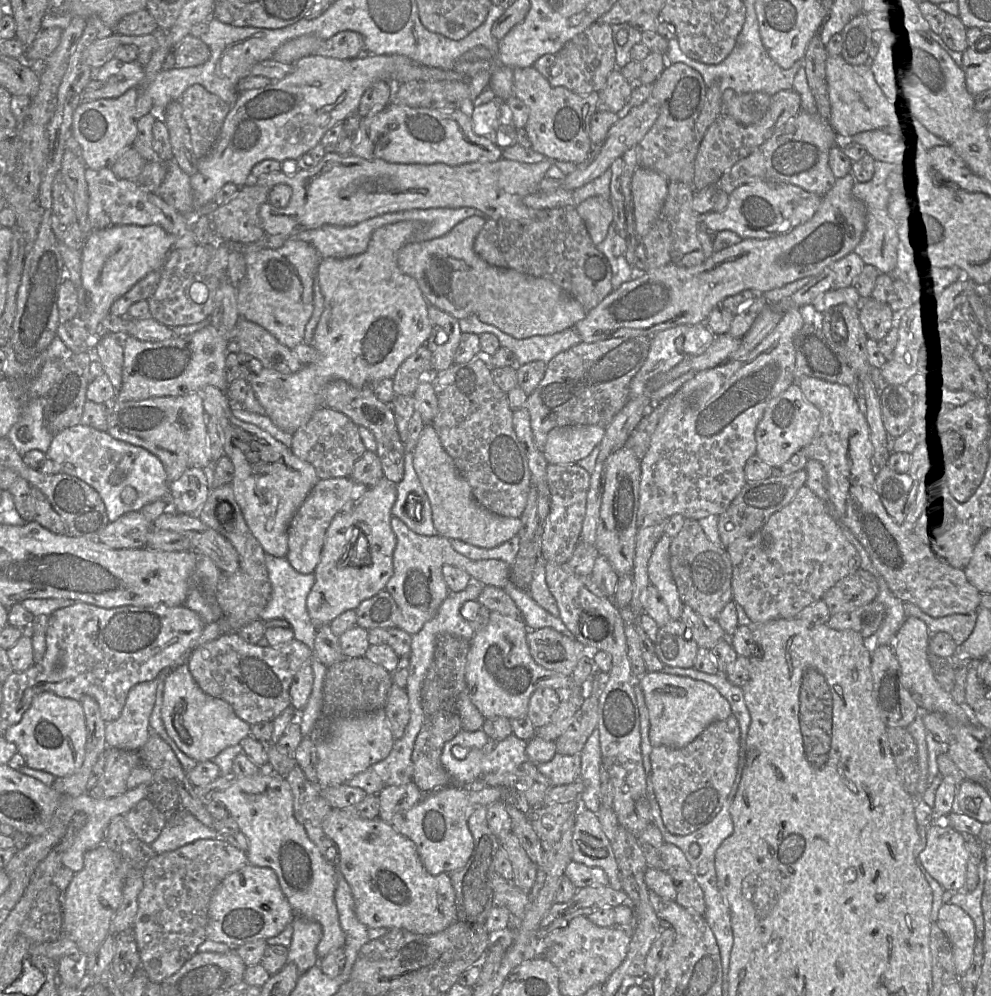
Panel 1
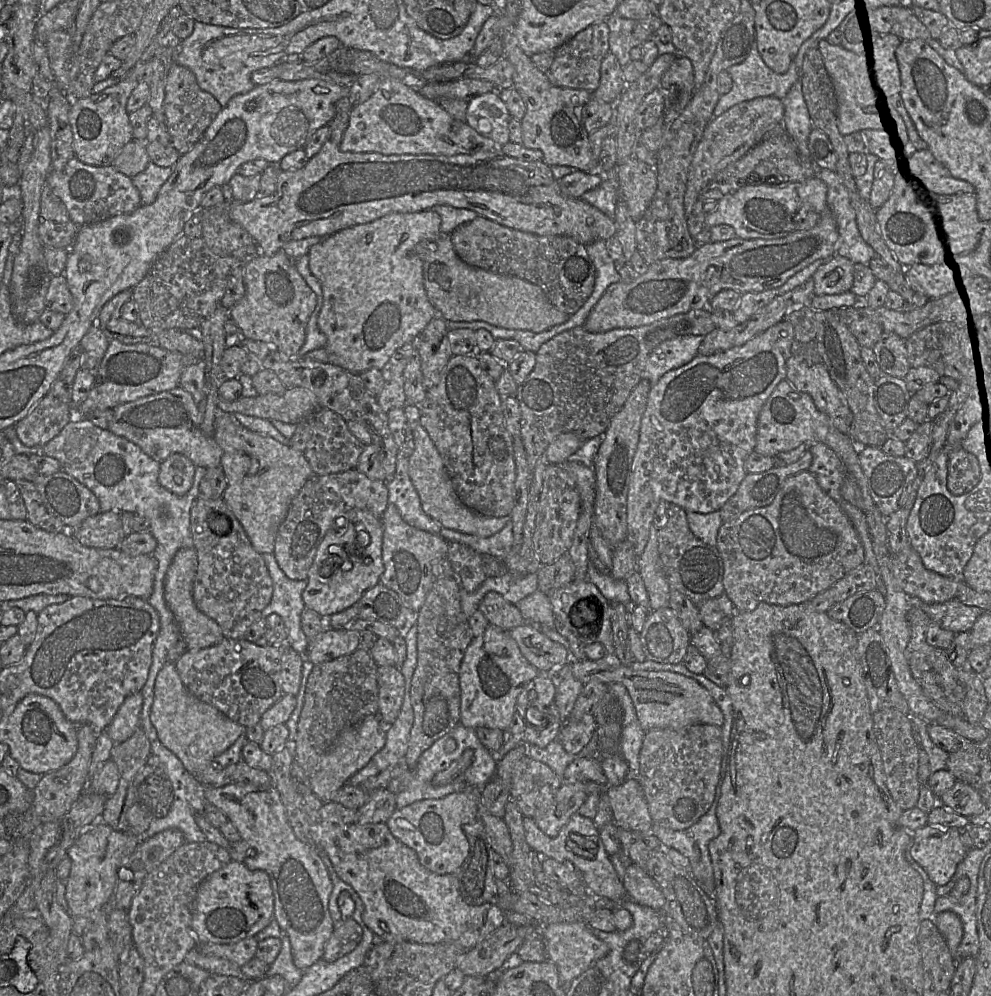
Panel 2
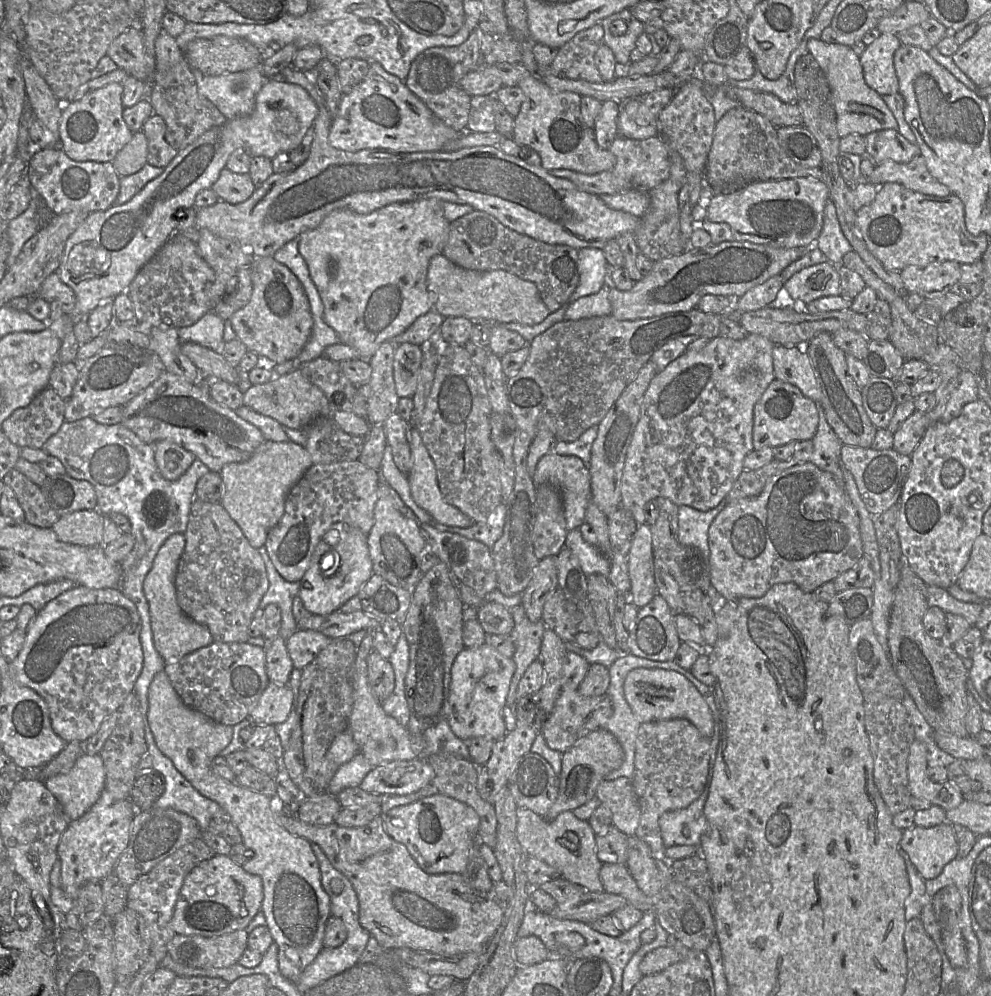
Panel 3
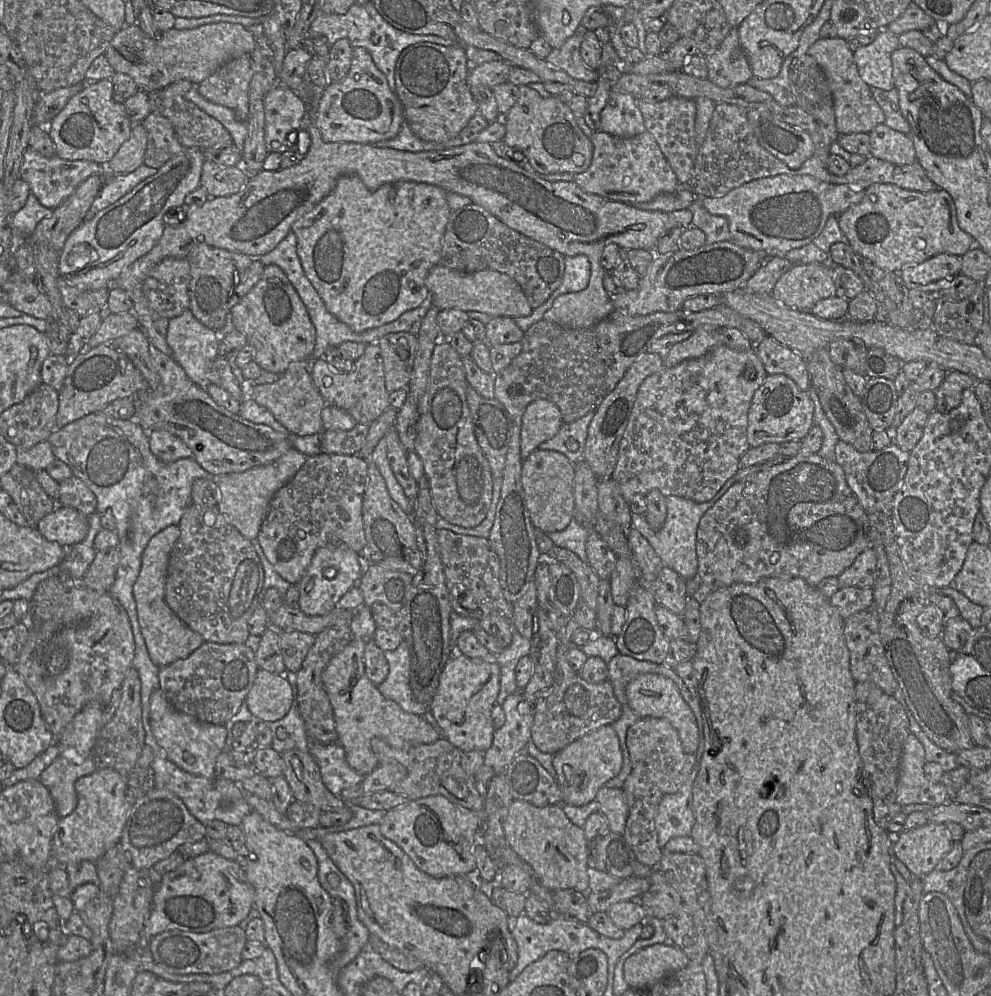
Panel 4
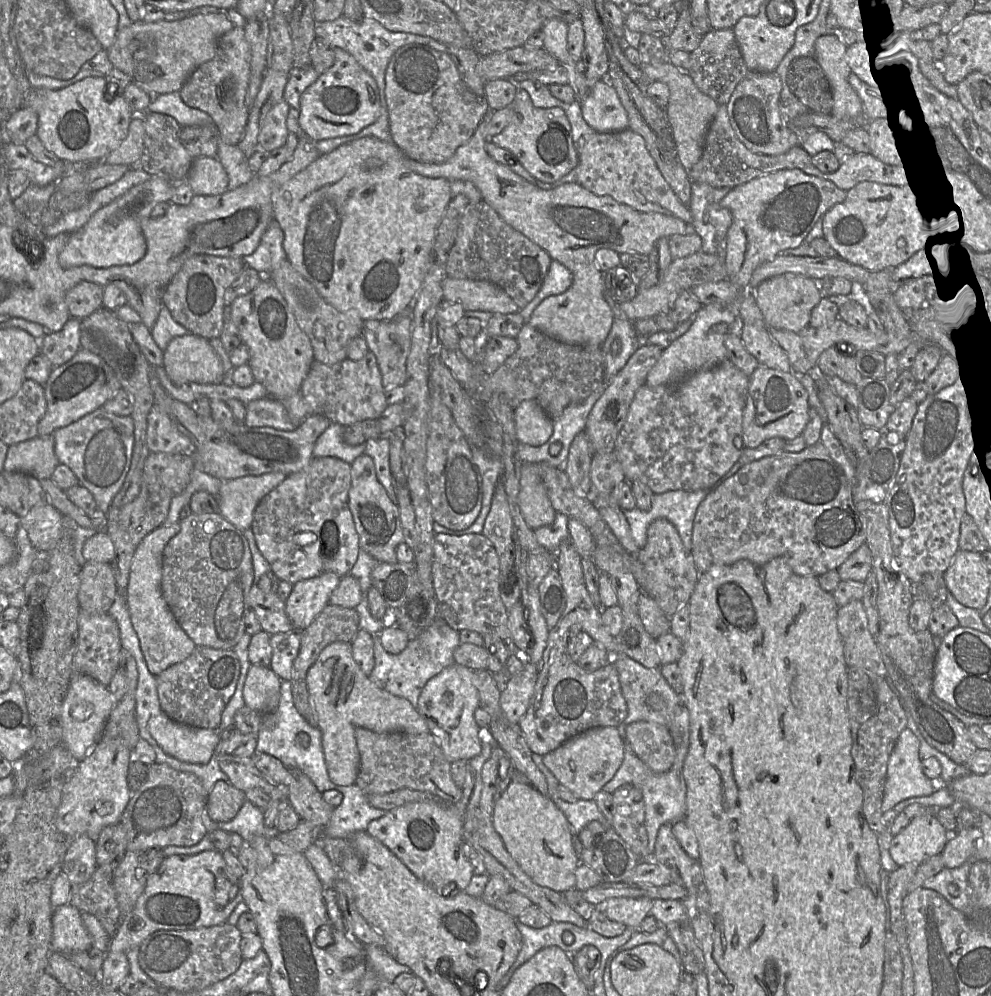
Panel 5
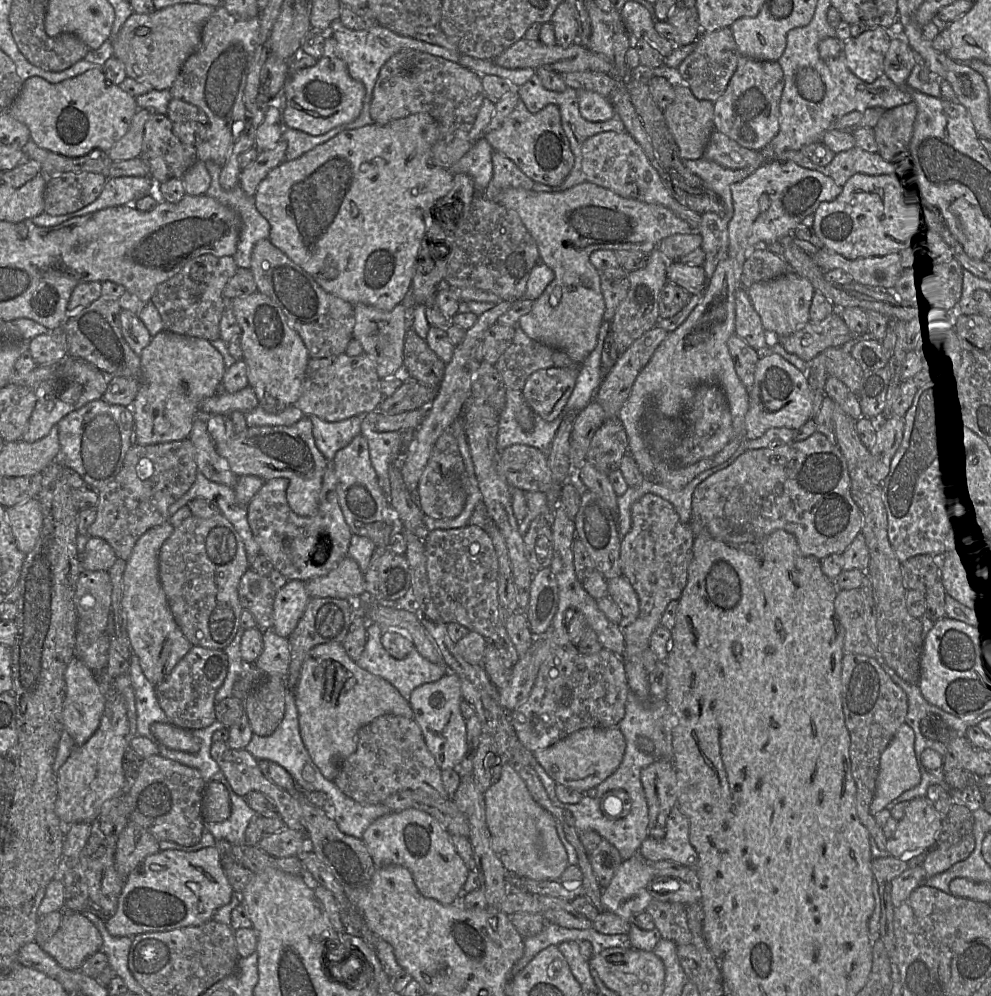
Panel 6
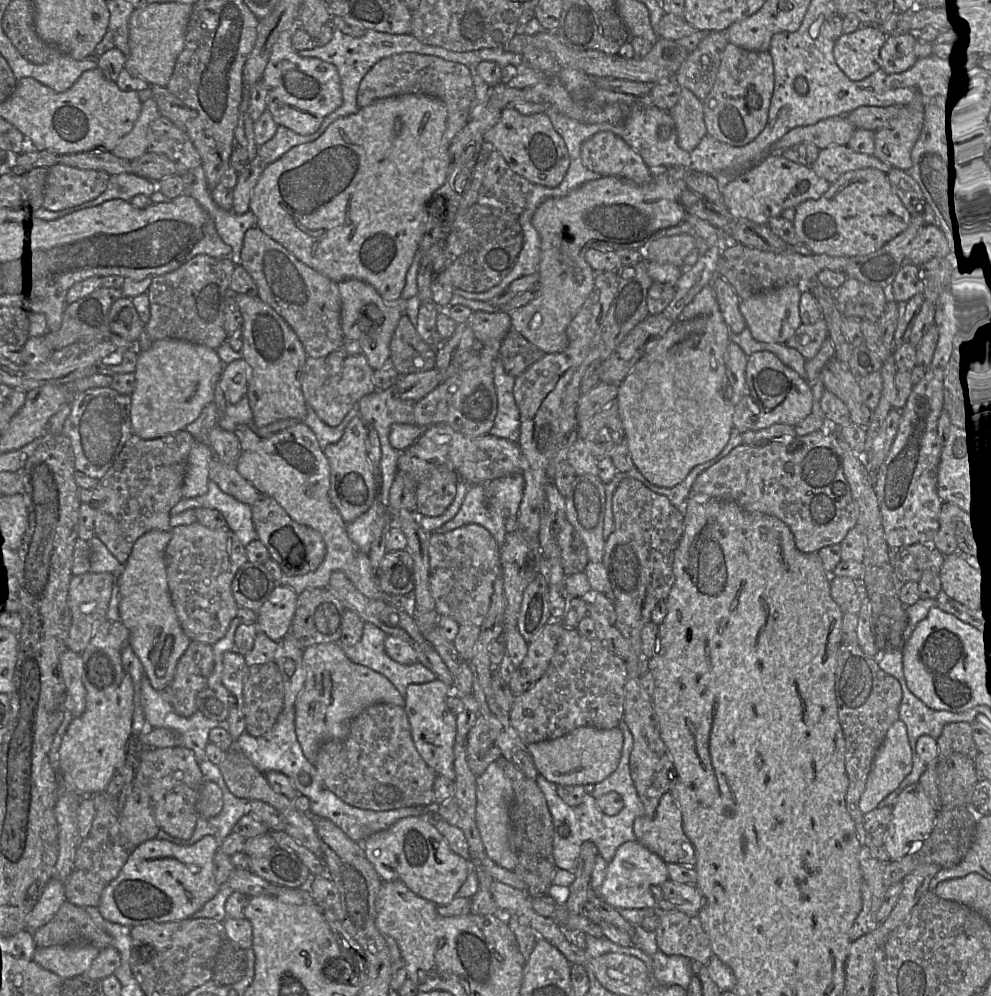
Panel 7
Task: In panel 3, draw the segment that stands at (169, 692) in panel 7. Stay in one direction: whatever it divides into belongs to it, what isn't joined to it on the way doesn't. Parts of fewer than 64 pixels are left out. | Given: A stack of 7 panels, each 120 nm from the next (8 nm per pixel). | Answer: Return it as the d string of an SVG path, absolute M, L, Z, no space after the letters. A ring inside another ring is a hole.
M213 641L210 645L199 648L177 661L166 663L164 671L186 706L203 713L218 723L229 726L234 726L250 717L251 711L257 706L261 695L270 682L266 673L265 649L248 642L223 643Z

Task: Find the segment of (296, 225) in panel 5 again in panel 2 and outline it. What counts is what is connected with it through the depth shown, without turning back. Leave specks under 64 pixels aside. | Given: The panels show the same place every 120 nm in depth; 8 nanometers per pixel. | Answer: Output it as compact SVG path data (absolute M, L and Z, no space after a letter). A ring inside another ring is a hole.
M433 210L408 213L392 213L369 223L356 225L338 231L332 235L324 237L319 243L313 245L308 253L309 268L312 274L318 279L323 291L323 305L318 316L318 326L320 331L326 336L326 351L330 363L340 366L348 371L360 374L371 368L382 369L389 361L392 354L408 343L414 343L425 327L437 316L439 316L435 306L428 298L424 286L424 268L422 260L414 253L414 249L421 242L435 240L441 235L441 216Z

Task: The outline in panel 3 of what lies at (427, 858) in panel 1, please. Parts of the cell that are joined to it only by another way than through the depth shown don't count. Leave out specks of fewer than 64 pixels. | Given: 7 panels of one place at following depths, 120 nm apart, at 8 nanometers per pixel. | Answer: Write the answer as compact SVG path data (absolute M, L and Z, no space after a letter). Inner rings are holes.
M441 794L386 809L383 820L388 835L404 844L419 867L428 874L462 874L480 824L479 816L472 807Z

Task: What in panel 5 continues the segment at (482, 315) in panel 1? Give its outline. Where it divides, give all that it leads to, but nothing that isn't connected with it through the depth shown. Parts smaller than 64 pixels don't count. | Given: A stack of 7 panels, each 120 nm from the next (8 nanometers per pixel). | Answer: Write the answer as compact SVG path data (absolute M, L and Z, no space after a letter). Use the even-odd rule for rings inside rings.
M447 276L442 282L442 290L445 300L461 304L465 311L510 314L520 310L502 288L489 281Z

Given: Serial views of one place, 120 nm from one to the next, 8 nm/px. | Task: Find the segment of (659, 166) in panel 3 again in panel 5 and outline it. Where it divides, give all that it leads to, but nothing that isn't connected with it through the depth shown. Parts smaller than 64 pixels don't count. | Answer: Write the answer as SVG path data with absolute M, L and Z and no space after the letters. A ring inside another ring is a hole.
M630 129L618 132L597 132L586 137L582 150L579 150L577 183L596 195L609 195L616 201L629 205L637 211L658 212L679 218L688 224L692 222L689 208L679 200L663 177L646 147L644 138Z

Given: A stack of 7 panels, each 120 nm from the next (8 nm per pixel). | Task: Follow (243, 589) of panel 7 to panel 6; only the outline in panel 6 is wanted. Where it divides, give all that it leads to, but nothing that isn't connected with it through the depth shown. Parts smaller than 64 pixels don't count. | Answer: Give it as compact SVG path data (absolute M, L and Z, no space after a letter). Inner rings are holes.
M249 568L241 577L238 586L239 601L244 610L254 617L261 630L272 630L273 605L276 590L269 577L259 575Z

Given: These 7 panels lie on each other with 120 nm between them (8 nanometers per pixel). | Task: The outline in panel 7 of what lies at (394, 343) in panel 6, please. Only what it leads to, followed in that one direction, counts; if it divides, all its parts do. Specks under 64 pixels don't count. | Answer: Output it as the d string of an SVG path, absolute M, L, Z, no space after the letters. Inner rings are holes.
M346 279L337 283L341 297L341 328L344 341L357 342L370 367L379 370L389 365L390 342L400 318L405 315L405 301L389 305L368 283L358 279Z

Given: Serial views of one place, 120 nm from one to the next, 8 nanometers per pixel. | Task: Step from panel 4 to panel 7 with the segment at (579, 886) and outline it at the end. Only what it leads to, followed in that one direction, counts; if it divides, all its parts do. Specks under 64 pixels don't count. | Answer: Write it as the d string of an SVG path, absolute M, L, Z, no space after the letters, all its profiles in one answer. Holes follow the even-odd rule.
M491 763L486 771L476 778L476 823L485 848L486 855L498 866L513 871L518 857L509 843L510 807L514 799L512 783L498 763Z

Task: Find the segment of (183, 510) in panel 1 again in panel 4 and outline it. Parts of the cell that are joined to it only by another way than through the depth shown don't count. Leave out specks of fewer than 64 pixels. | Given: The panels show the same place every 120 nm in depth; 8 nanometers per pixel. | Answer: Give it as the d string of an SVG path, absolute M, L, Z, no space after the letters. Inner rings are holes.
M165 430L148 432L151 452L162 462L193 457L193 451L177 436Z

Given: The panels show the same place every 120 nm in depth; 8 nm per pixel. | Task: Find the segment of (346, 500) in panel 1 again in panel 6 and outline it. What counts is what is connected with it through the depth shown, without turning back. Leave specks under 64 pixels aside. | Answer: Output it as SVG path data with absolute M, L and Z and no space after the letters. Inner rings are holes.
M330 463L323 476L319 507L315 515L302 517L289 506L286 491L289 480L266 481L247 505L247 520L252 535L264 554L288 580L308 581L327 575L348 556L352 532L341 510L337 493L337 476Z

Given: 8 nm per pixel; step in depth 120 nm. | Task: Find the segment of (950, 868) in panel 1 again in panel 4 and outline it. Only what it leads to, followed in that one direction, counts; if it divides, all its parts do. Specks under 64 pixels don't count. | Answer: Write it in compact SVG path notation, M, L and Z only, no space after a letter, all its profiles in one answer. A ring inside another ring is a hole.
M927 823L900 832L894 837L891 850L916 878L923 878L936 869L953 843L944 824Z

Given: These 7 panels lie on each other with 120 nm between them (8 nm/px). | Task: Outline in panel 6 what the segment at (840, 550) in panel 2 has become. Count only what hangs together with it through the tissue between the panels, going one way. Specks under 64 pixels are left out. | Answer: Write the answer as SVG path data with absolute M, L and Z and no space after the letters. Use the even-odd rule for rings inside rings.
M816 431L802 441L746 450L729 466L699 483L692 496L690 526L694 536L706 530L712 537L722 541L738 534L764 537L782 529L796 537L804 555L822 561L831 554L843 554L862 532L863 516L852 497L851 480L842 452L825 435Z

